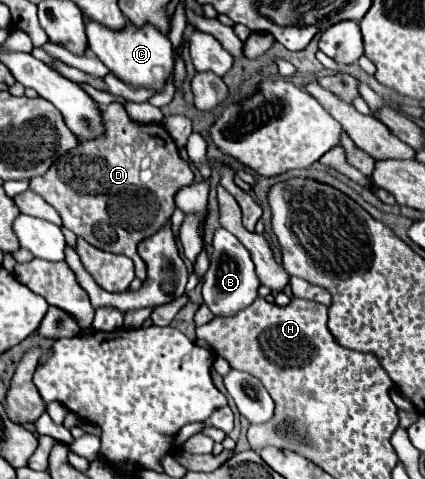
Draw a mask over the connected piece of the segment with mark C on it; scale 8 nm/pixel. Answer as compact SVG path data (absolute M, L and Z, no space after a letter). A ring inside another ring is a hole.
M91 21L87 25L87 39L89 49L107 65L107 69L131 87L147 87L159 93L165 89L167 79L173 75L173 45L165 35L157 33L157 29L133 29L133 25L127 23L125 29L111 31Z

